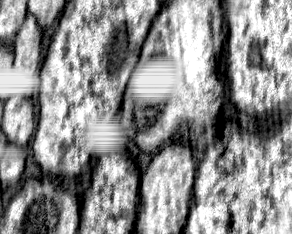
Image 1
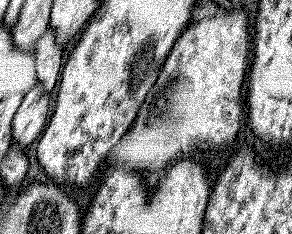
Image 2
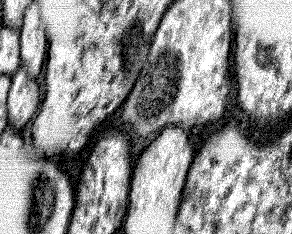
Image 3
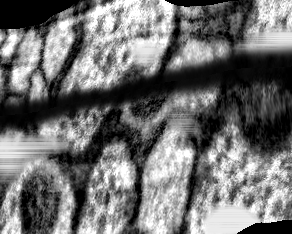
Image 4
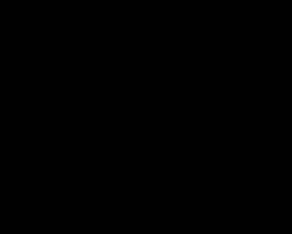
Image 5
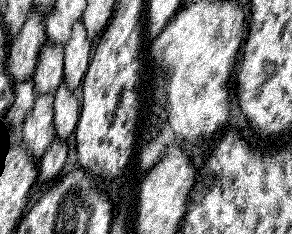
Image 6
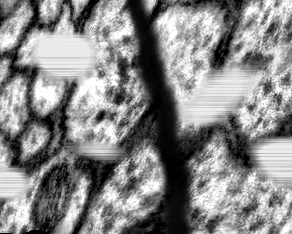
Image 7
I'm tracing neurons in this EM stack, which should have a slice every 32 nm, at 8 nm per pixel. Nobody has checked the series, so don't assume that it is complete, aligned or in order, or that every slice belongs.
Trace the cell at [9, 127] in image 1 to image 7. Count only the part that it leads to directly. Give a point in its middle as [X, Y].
[49, 90]

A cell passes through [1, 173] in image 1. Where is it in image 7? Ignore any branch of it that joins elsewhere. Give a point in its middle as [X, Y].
[35, 140]

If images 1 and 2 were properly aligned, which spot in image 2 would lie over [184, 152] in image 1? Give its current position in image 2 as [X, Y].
[196, 170]

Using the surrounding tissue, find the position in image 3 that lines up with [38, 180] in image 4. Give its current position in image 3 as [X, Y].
[37, 181]

